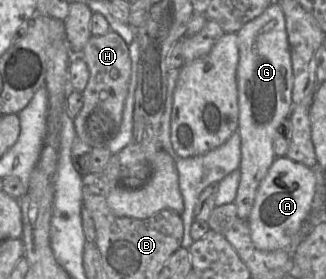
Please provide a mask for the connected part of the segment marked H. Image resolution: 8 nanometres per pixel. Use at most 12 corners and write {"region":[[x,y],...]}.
{"region":[[91,36],[77,138],[107,148],[119,131],[131,75],[129,46]]}

